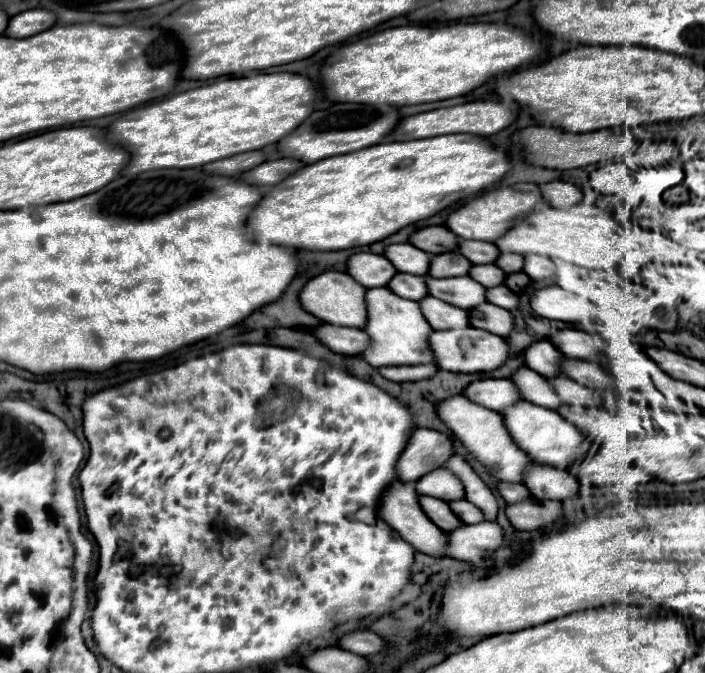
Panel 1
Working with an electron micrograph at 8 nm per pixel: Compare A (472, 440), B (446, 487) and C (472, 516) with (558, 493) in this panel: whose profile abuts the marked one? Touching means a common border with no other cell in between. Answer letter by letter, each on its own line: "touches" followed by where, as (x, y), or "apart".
A: touches (524, 471)
B: apart
C: apart

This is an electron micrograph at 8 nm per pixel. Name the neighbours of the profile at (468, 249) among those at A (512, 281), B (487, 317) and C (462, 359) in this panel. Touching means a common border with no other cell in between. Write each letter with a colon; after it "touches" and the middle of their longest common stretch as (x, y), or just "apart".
A: apart
B: apart
C: apart

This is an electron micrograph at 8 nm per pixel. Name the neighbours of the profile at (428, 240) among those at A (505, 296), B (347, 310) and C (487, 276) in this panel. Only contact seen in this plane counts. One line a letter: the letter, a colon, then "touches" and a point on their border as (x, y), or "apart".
A: apart
B: apart
C: apart

